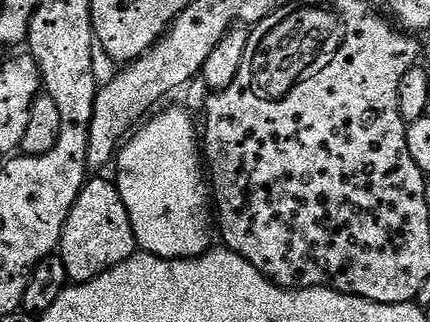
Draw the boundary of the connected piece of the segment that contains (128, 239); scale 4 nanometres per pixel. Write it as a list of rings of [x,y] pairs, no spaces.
[[[87,180],[72,207],[62,232],[60,256],[66,268],[67,278],[75,285],[96,279],[110,269],[115,269],[136,252],[134,224],[128,219],[126,201],[120,199],[120,191],[113,180]]]

